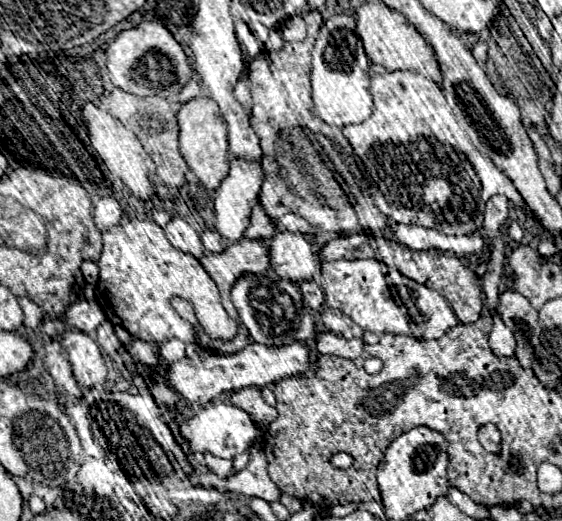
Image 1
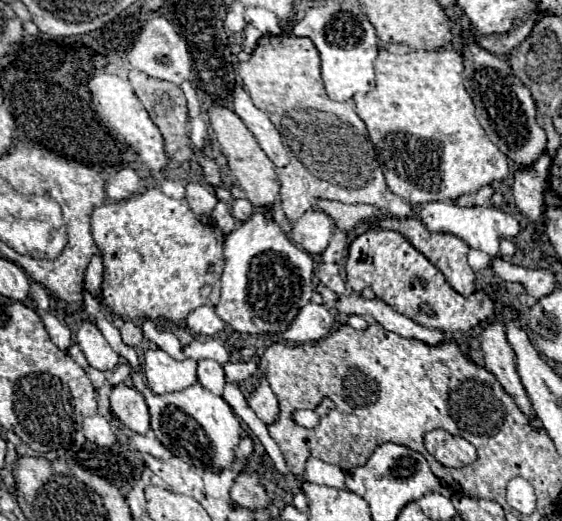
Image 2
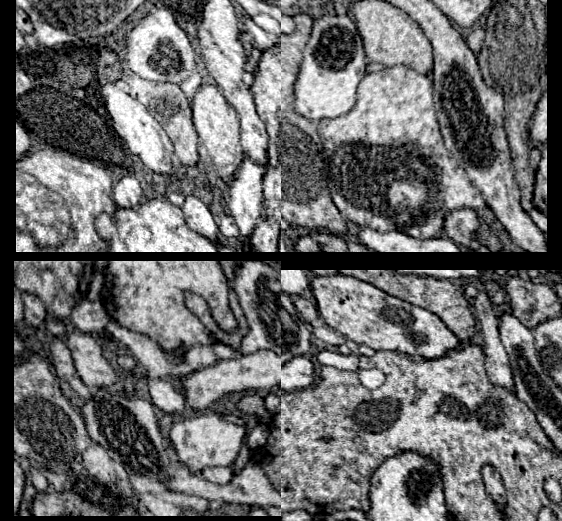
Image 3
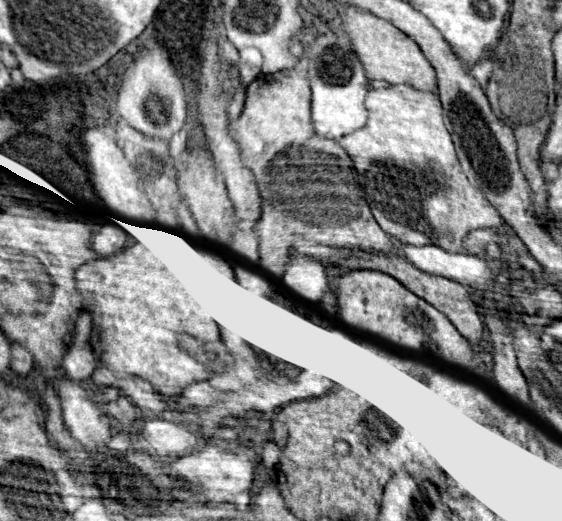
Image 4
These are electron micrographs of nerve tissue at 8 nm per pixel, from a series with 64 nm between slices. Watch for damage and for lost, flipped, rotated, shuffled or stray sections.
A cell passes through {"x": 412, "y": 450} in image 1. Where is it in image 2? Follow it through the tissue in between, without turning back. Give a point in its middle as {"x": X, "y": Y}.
{"x": 397, "y": 473}

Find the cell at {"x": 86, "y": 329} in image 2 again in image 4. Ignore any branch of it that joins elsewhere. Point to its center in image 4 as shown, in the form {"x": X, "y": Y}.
{"x": 85, "y": 423}

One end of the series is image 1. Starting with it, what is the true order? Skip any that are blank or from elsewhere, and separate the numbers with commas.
1, 3, 4, 2

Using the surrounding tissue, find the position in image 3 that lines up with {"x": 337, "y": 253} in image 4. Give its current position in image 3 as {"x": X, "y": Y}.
{"x": 296, "y": 233}

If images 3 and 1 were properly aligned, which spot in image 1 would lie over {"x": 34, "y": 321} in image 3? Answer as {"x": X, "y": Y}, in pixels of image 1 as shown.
{"x": 30, "y": 325}

